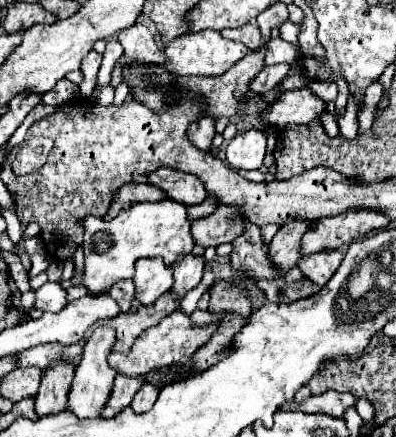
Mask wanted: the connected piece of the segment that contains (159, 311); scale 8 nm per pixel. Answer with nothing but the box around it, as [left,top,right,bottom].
[111,292,179,352]

